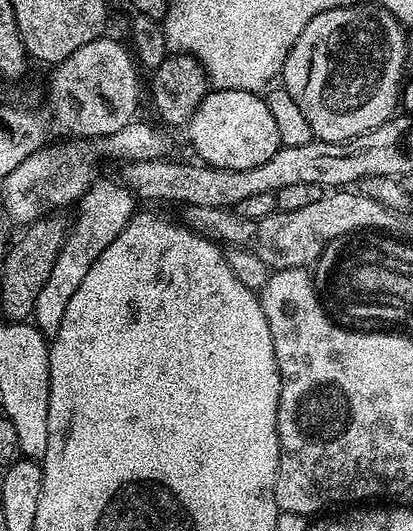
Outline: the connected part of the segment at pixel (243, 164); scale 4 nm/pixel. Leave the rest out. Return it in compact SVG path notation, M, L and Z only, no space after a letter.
M209 90L186 124L188 139L201 164L218 169L254 169L281 148L267 98L255 91Z

